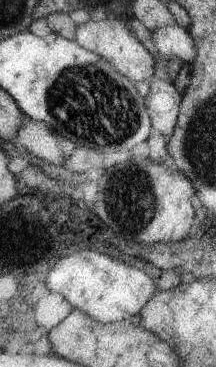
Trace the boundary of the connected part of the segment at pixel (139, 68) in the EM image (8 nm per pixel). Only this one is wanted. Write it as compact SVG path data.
M108 16L98 22L88 21L76 27L74 42L83 49L89 50L111 64L123 77L137 83L148 80L153 75L154 64L152 55L134 37L127 18Z

